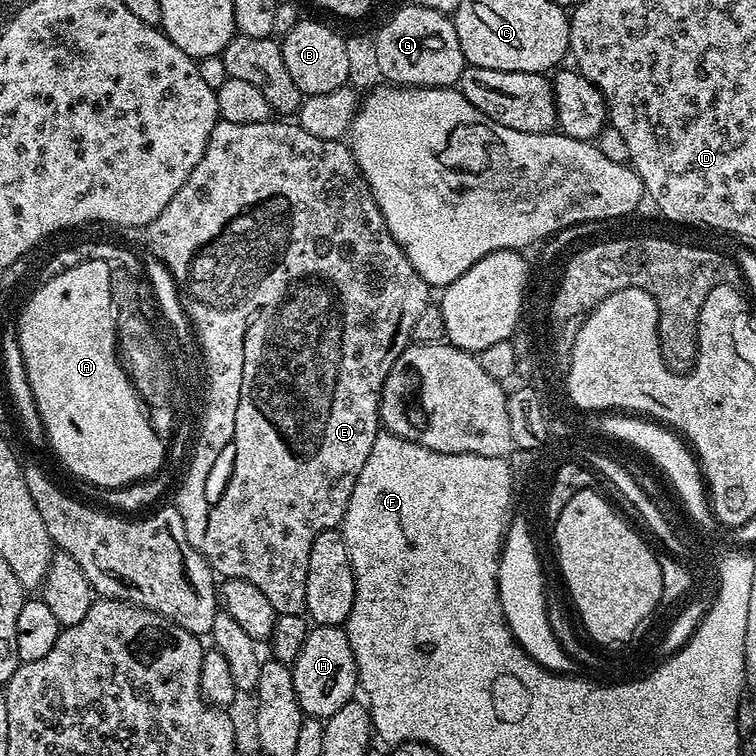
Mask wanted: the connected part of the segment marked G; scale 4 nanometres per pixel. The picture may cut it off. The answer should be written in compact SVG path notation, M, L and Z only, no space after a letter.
M408 2L380 28L376 36L376 68L387 83L401 88L451 88L459 85L466 61L458 42L456 21L447 12L426 10Z

